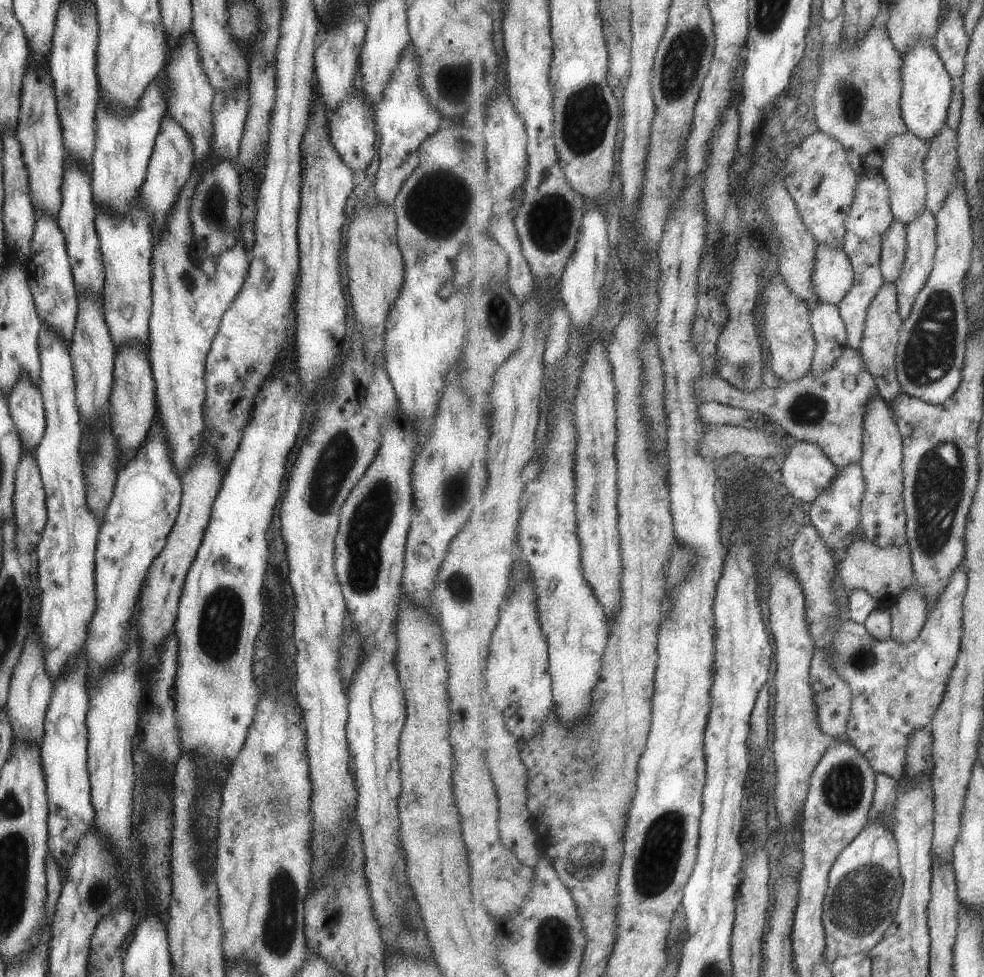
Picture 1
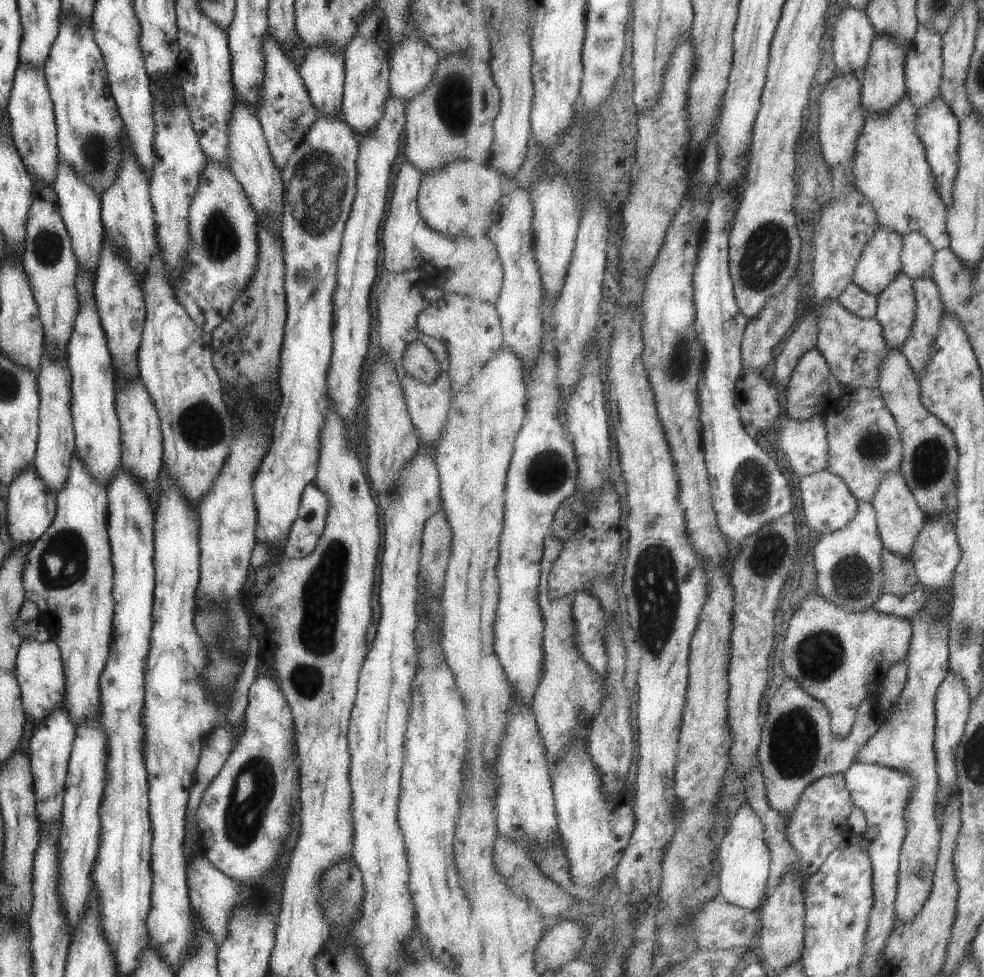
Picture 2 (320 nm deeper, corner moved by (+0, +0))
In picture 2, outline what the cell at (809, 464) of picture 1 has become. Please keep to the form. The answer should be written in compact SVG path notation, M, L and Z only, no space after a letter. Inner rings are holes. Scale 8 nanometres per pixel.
M827 470L803 477L801 479L801 490L803 490L805 528L813 529L819 535L830 535L846 529L858 515L859 500L851 492L843 477L840 477L837 473Z

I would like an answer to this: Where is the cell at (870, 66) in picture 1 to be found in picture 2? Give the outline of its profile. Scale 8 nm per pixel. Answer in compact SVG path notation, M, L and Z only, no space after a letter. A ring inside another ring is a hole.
M907 96L895 111L887 115L866 116L865 131L858 140L858 156L854 166L857 193L868 196L879 224L894 229L902 237L912 232L924 234L934 245L935 250L951 246L946 216L947 206L936 189L936 180L926 153L926 146L918 133L918 110Z

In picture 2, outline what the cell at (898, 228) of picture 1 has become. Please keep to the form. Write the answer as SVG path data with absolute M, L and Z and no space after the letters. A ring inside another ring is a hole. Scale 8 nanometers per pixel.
M901 272L897 279L890 284L880 295L878 295L878 315L876 319L882 324L885 332L886 341L893 349L899 349L905 346L905 342L914 334L914 324L916 323L916 315L918 314L918 304L915 294L915 281L905 272Z

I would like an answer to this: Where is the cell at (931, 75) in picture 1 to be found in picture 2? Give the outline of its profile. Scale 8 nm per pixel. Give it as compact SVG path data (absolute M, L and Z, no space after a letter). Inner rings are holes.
M941 95L925 111L918 113L918 133L926 146L938 192L949 207L954 203L954 186L959 172L960 121Z

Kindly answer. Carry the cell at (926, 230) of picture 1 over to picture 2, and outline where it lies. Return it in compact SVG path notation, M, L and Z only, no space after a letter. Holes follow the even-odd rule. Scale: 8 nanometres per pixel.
M923 277L914 281L918 314L914 334L906 340L902 353L910 361L915 376L924 377L934 356L934 346L942 328L946 308L938 284L933 278Z

